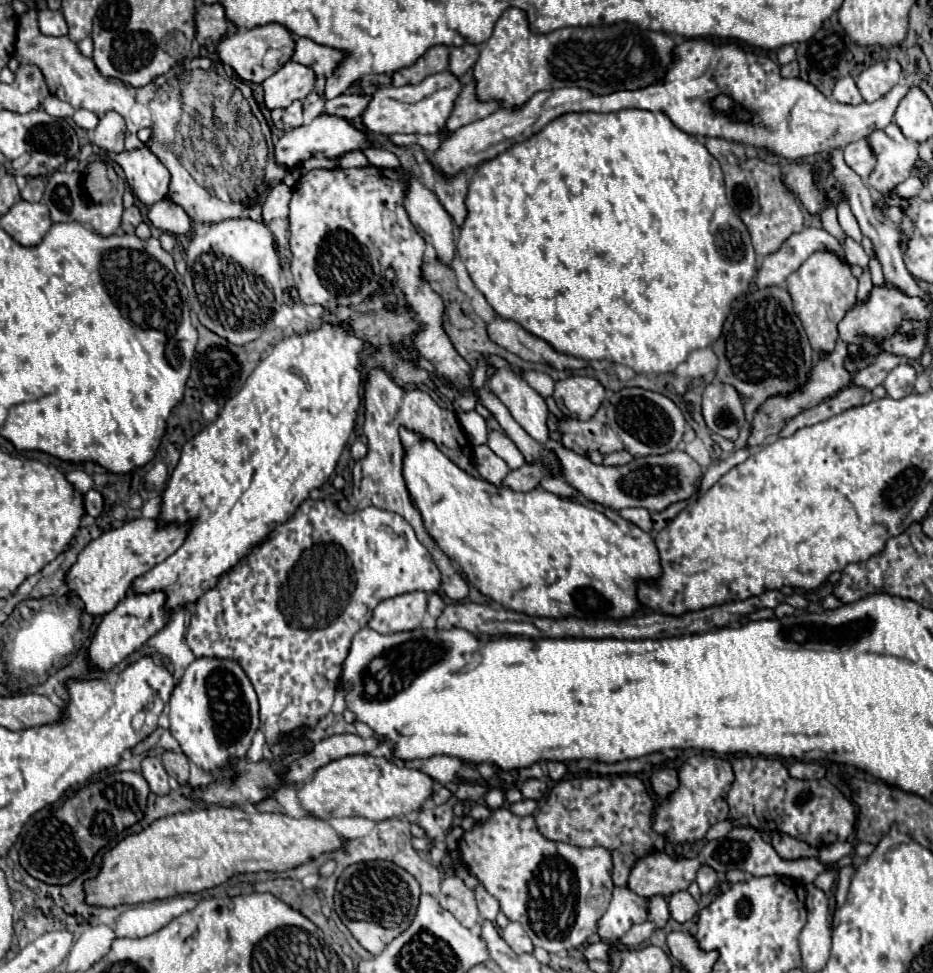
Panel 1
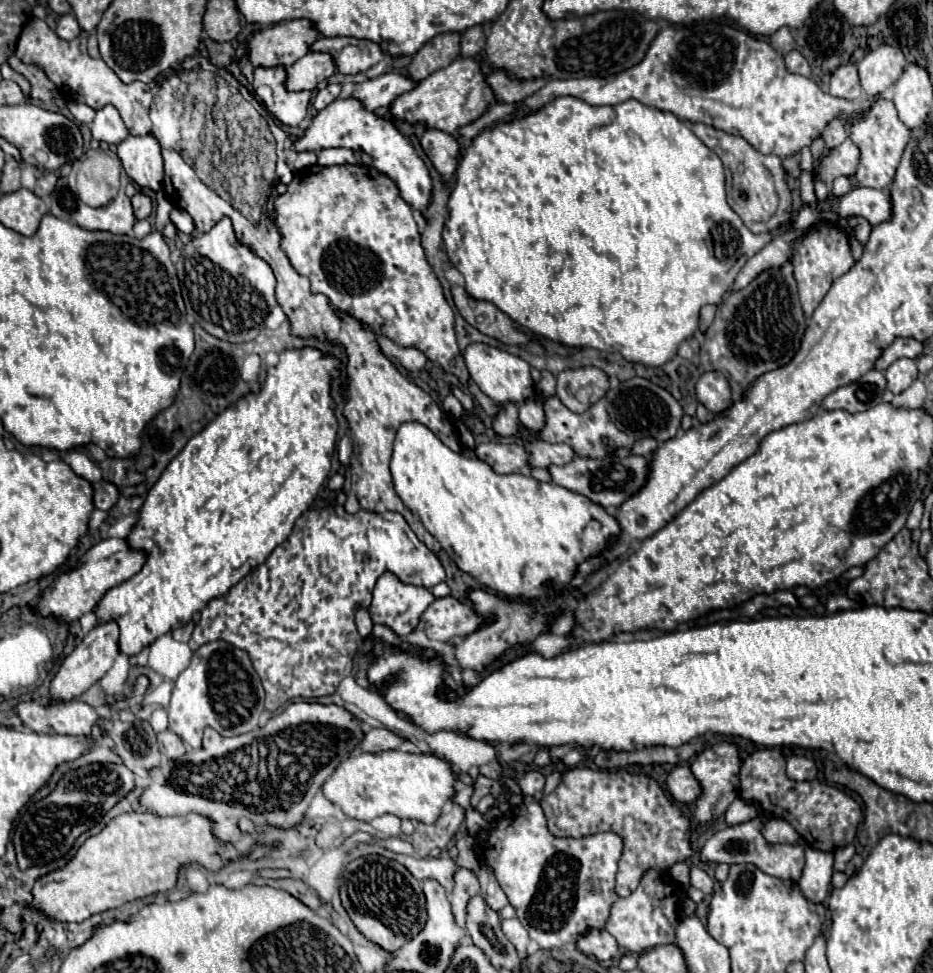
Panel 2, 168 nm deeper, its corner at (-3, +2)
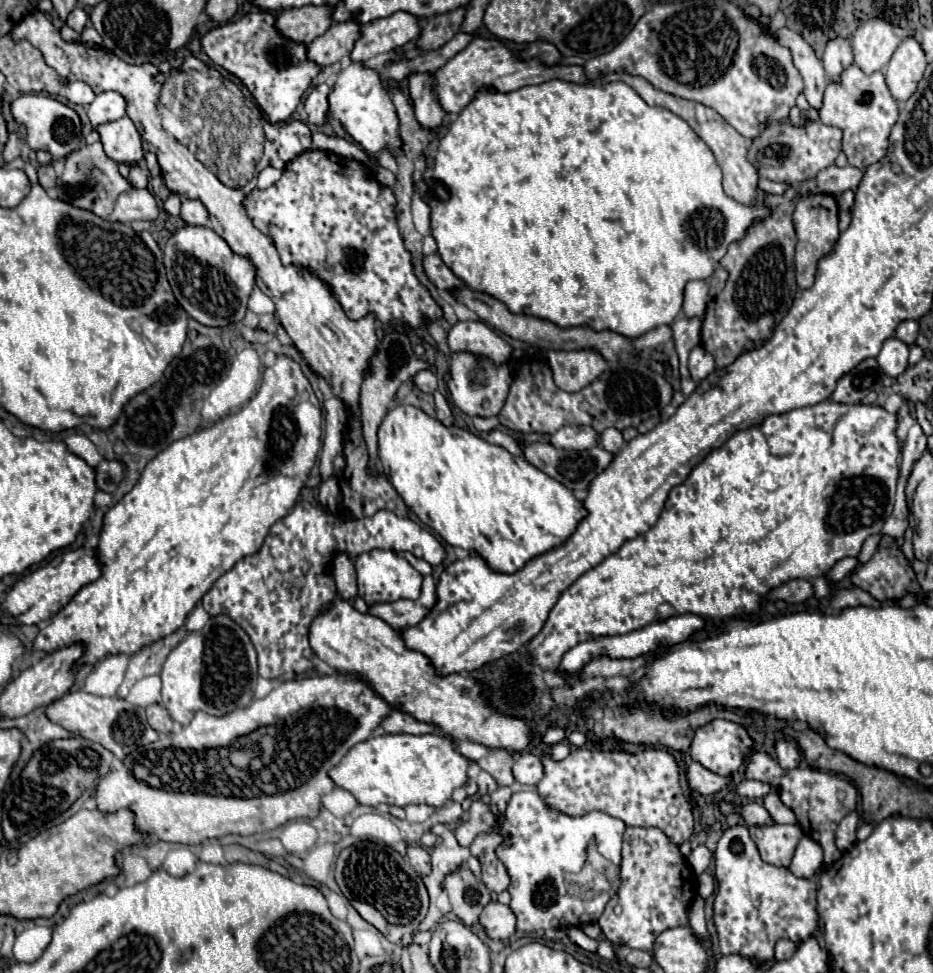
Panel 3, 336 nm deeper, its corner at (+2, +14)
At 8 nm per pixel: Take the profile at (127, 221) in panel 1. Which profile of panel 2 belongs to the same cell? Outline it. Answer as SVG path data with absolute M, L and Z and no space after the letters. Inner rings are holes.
M135 193L133 195L133 209L135 209L135 217L137 219L145 219L145 217L149 217L151 215L151 211L153 211L153 203L151 203L151 197L149 195L145 195L145 193Z

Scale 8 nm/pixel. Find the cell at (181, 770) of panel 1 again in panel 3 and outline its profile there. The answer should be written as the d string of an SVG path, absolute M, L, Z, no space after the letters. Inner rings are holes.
M160 703L158 705L150 705L146 709L146 713L148 713L148 723L150 723L150 727L154 731L158 731L158 733L170 733L172 731L174 721L172 721L168 711Z

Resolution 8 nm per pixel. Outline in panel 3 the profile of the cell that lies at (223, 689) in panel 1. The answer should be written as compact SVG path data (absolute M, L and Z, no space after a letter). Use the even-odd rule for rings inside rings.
M216 615L210 617L200 631L190 633L170 651L160 677L162 705L180 725L188 725L196 711L222 717L252 703L258 679L256 651L240 625L226 615Z

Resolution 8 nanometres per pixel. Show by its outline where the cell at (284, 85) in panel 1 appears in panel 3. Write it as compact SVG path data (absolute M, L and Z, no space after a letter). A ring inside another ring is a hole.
M354 21L334 23L324 35L316 37L312 43L306 45L308 59L320 67L340 61L352 51L354 41L358 39L358 29L360 25Z

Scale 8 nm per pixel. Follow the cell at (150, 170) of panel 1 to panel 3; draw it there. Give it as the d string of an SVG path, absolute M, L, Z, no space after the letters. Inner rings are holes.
M122 117L120 121L112 121L108 125L100 125L96 129L100 133L100 141L104 151L116 163L126 165L140 165L146 157L142 147L142 137L130 117Z

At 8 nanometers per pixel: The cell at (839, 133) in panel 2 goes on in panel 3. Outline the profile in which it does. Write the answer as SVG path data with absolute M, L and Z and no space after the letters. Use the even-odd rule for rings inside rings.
M782 27L776 33L776 39L778 39L780 45L784 45L792 51L794 65L796 65L796 69L800 71L800 75L804 79L804 95L806 95L810 107L820 111L824 89L828 87L828 79L826 79L822 61L814 55L812 47L796 31L790 31L790 29Z

